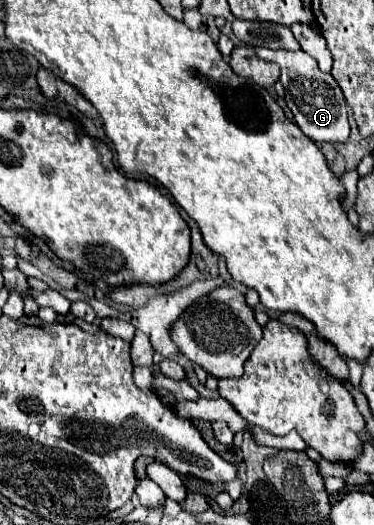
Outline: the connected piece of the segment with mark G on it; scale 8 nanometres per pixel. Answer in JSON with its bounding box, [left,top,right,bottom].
[256,48,350,142]

